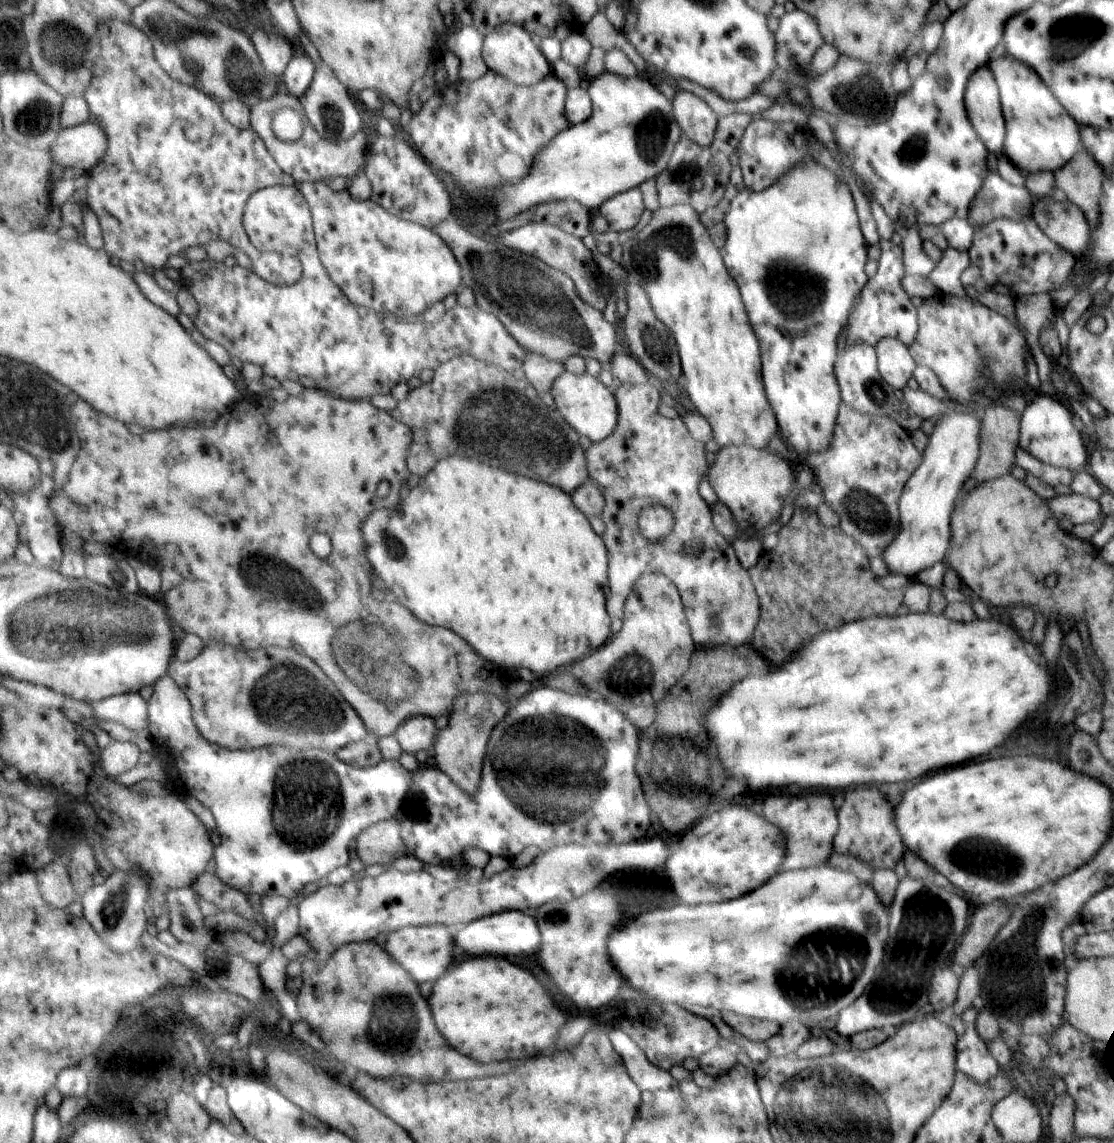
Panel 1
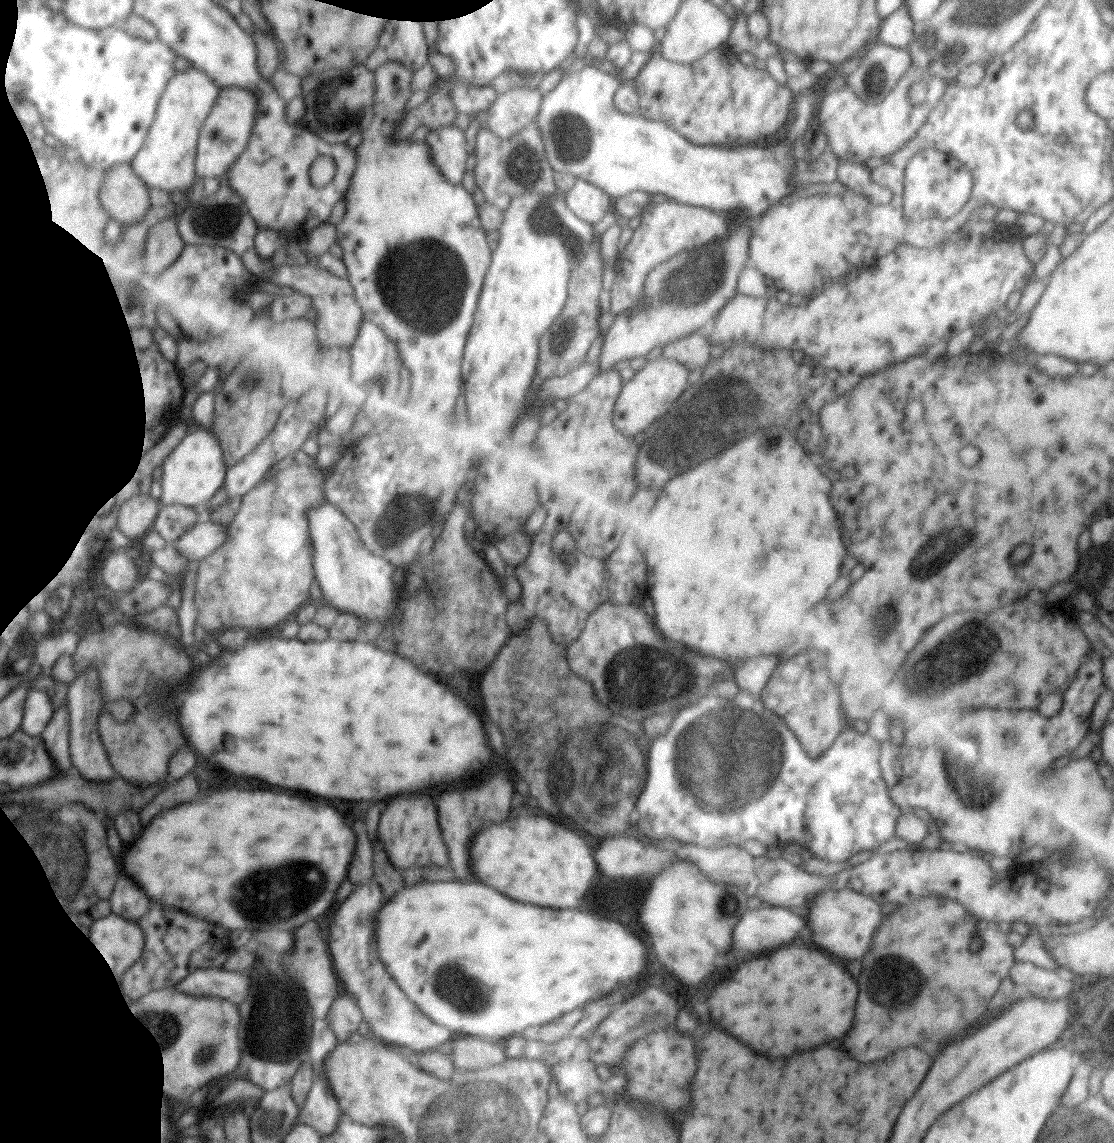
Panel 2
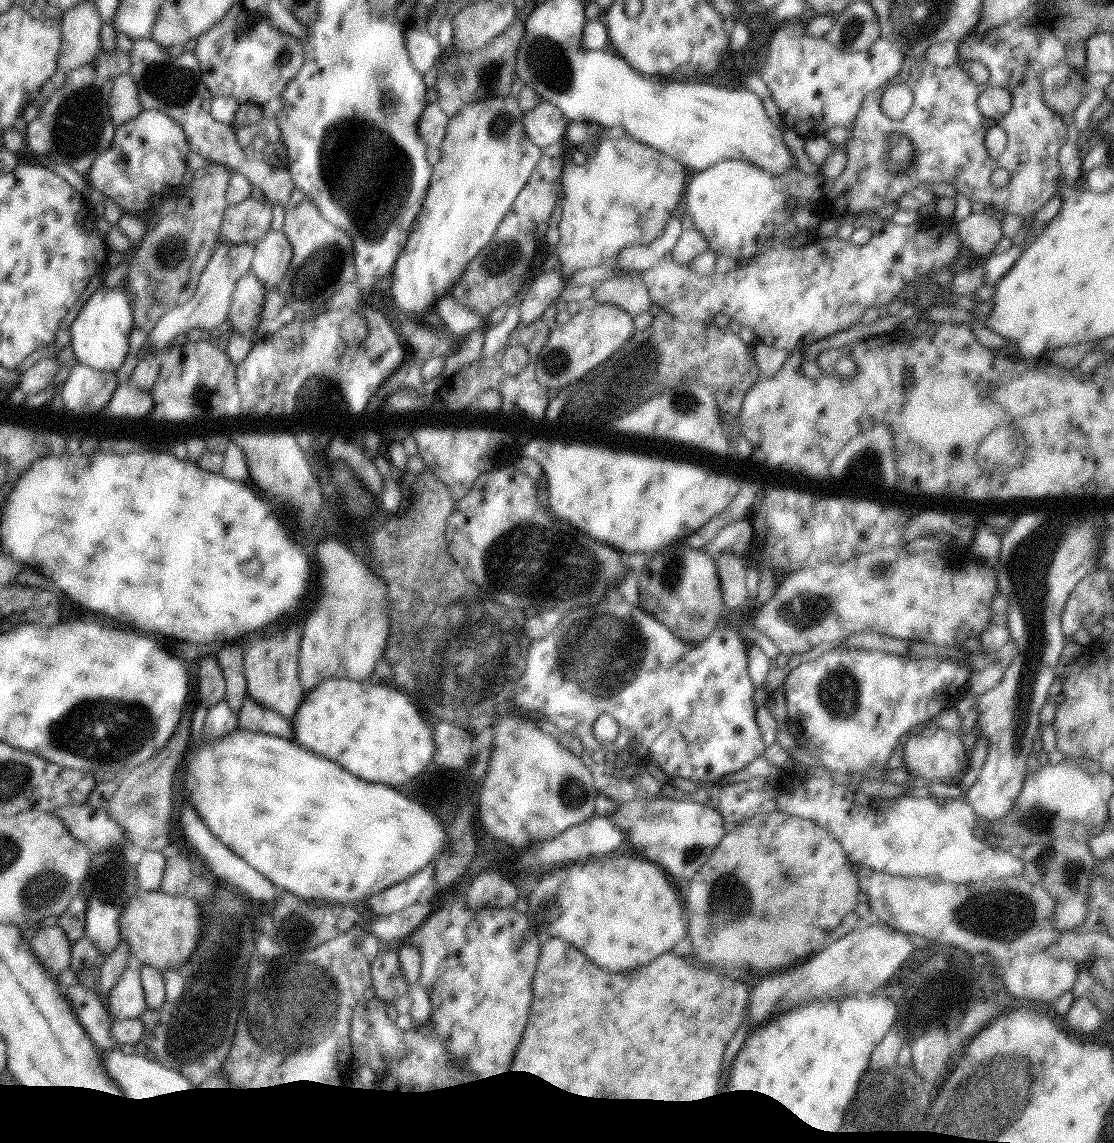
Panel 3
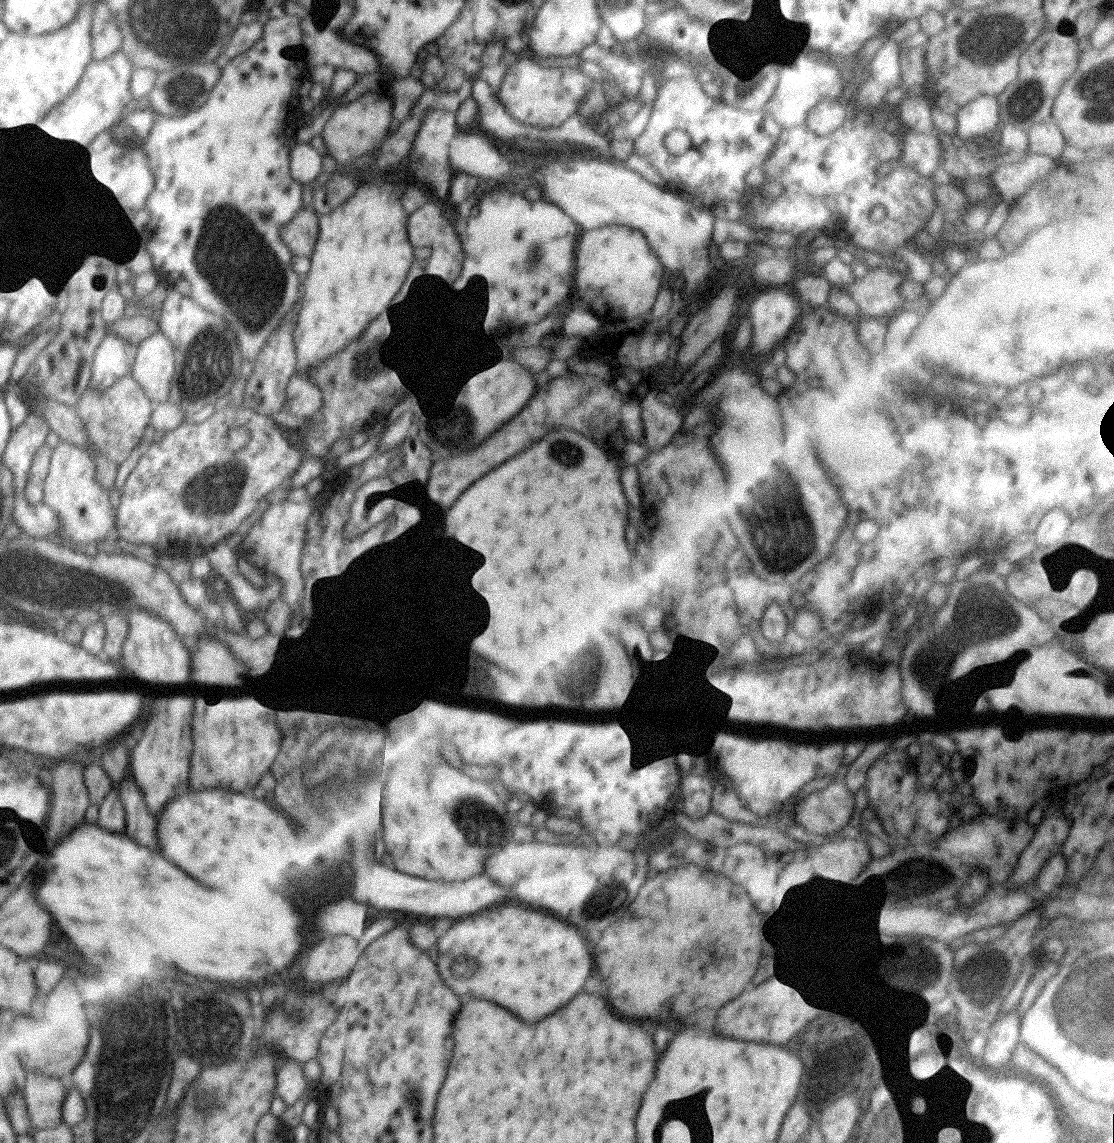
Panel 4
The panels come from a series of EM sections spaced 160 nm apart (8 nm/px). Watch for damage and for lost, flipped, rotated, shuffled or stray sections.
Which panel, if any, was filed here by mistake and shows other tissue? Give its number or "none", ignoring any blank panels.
none

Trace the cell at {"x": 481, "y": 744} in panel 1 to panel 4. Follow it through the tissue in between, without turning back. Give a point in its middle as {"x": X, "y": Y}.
{"x": 594, "y": 677}

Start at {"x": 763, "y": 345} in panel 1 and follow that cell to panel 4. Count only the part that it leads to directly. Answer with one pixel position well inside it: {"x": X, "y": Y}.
{"x": 223, "y": 187}

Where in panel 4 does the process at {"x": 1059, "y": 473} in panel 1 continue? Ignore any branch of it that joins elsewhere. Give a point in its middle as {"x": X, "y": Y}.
{"x": 115, "y": 358}

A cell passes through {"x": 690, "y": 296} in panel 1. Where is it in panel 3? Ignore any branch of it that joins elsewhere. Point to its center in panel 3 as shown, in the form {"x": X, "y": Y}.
{"x": 486, "y": 158}

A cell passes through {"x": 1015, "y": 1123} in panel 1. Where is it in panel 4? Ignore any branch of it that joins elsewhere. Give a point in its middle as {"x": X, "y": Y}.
{"x": 44, "y": 1096}

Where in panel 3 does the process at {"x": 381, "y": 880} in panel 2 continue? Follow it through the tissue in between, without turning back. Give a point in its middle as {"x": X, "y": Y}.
{"x": 230, "y": 659}

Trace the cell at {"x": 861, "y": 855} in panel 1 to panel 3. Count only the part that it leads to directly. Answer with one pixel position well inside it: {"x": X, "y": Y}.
{"x": 272, "y": 666}

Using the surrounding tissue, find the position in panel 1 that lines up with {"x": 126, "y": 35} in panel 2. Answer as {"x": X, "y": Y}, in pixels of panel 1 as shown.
{"x": 1074, "y": 4}

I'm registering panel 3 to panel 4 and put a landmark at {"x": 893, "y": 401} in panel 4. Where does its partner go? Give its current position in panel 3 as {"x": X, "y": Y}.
{"x": 984, "y": 360}

